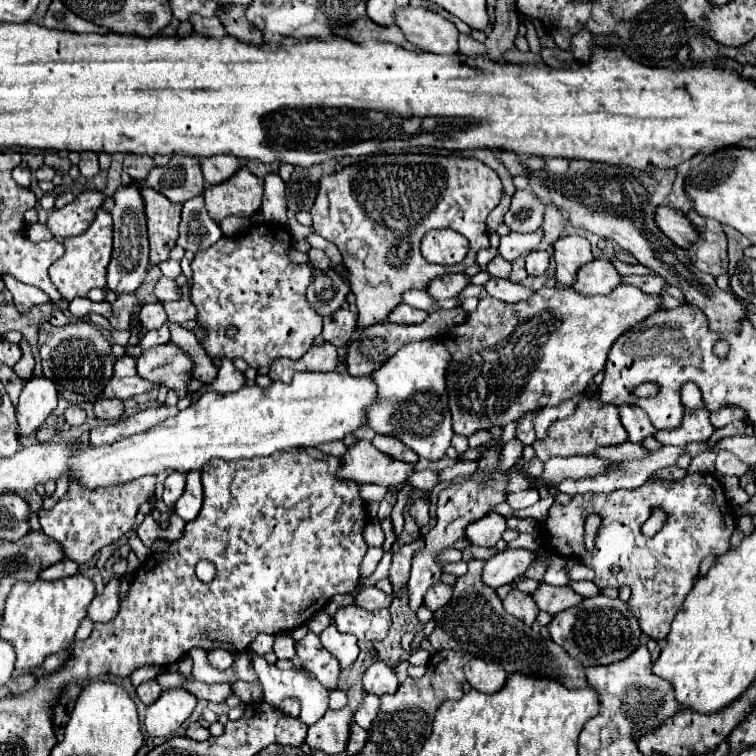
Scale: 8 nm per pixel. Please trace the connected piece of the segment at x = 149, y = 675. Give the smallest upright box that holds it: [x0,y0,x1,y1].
[129,667,161,687]

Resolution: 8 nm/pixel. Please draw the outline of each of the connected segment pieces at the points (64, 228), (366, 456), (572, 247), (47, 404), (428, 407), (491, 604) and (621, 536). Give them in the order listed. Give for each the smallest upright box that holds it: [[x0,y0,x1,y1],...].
[[47,191,107,237],[337,441,415,487],[553,235,593,287],[15,377,57,437],[367,337,453,461],[429,559,587,689],[545,473,735,641]]

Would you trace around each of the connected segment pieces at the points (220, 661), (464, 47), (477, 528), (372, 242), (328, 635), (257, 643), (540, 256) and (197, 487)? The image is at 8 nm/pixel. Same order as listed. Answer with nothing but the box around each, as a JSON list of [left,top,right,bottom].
[[209,649,235,669],[459,35,485,57],[465,511,507,547],[311,153,503,327],[319,623,359,669],[251,633,275,655],[525,251,549,275],[175,471,203,521]]

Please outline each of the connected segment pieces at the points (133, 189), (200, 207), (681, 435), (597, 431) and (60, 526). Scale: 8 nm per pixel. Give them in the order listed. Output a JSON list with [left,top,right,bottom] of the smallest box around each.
[[107,181,149,293],[177,193,223,253],[657,383,713,445],[533,397,627,461],[39,477,155,565]]

